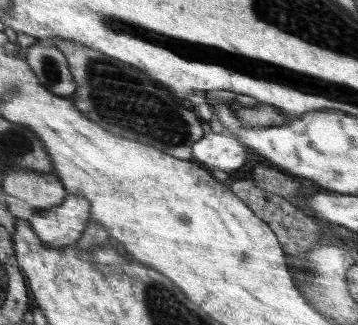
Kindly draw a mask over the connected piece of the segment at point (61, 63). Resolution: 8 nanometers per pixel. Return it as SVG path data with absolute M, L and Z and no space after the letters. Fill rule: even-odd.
M40 42L29 48L28 52L27 61L46 89L69 97L78 91L79 85L71 70L68 56L58 45Z

